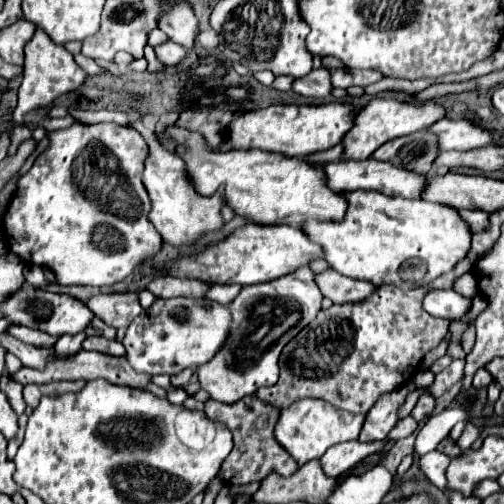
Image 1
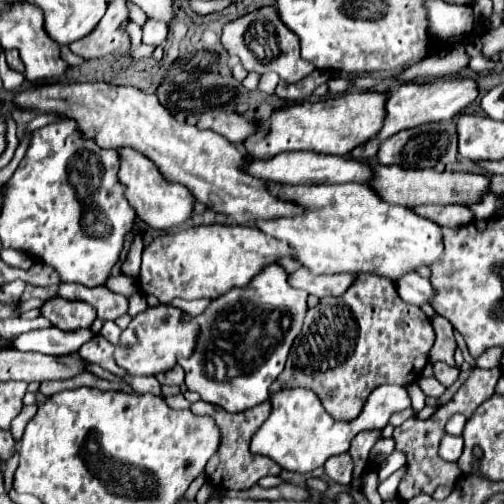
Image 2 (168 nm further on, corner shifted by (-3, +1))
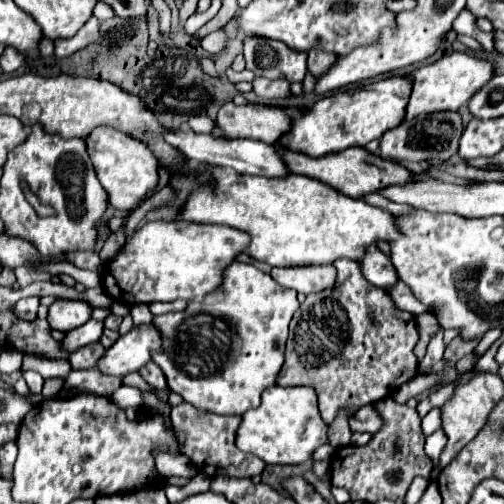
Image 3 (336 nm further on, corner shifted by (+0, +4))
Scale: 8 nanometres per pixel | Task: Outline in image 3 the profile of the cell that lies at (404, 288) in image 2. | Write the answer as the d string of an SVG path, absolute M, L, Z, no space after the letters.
M370 250L370 254L366 258L362 258L360 264L362 264L362 272L366 274L366 278L382 290L394 288L400 282L398 270L390 262L390 258L386 254L382 254L380 250Z

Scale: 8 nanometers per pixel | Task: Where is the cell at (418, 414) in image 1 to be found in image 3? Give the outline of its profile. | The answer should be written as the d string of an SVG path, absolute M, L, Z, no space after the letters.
M374 404L362 406L362 410L358 410L358 414L354 418L350 418L352 432L376 432L382 428L382 424L384 424L384 420L378 414Z

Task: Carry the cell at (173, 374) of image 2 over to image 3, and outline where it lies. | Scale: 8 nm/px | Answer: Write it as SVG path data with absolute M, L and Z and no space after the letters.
M150 362L150 366L144 366L144 368L140 370L140 374L142 374L142 378L144 378L146 382L150 382L156 390L164 390L164 388L166 388L166 376L164 376L164 372L162 372L158 366L154 366L154 362Z

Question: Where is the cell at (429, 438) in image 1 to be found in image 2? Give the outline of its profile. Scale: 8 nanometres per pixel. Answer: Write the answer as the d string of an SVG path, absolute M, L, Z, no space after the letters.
M393 451L393 453L379 465L379 484L383 479L387 479L393 471L401 469L403 465L405 465L405 453L401 453L401 451Z

